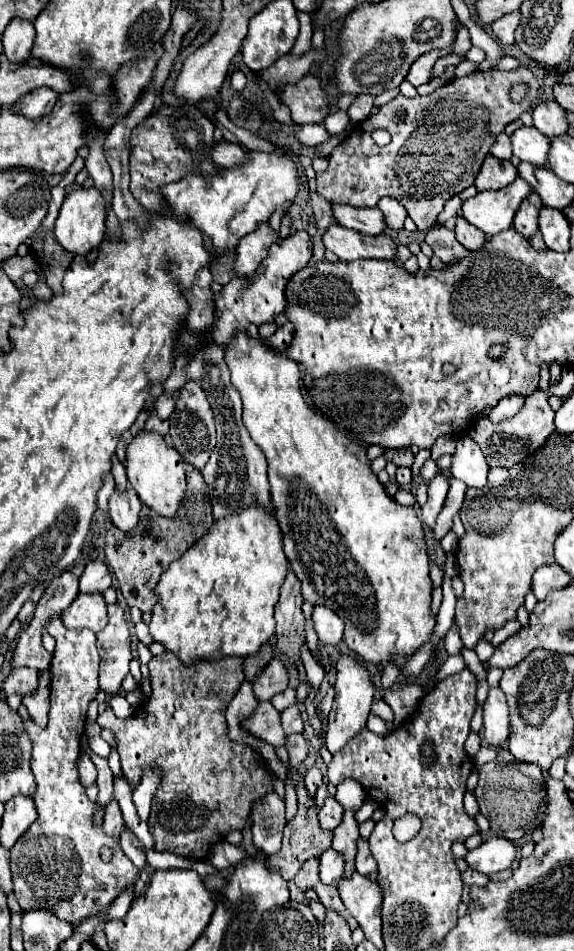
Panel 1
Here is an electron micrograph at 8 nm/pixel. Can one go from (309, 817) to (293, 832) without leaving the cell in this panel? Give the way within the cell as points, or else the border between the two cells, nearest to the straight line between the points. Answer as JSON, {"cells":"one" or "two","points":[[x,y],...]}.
{"cells":"one","points":[[306,830]]}

